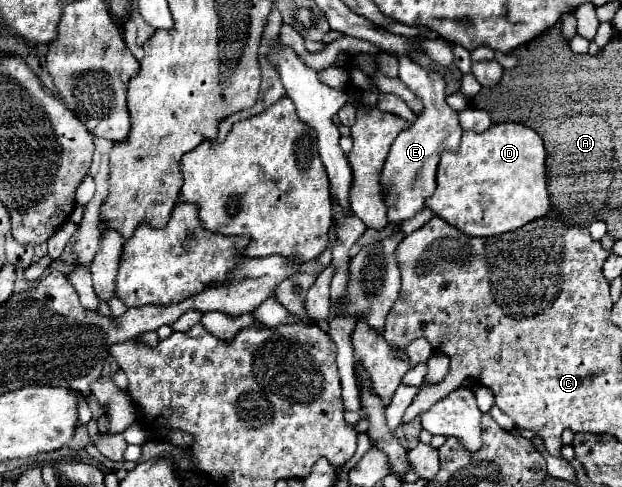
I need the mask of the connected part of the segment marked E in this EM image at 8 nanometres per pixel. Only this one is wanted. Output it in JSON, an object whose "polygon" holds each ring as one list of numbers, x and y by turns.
{"polygon":[[399,55,396,58,399,60,399,80,423,100,425,110,409,126,409,130,403,130,395,138,385,162,385,170,381,174,381,184,389,192,385,196,387,218,393,224,413,218,423,208,425,198,429,198,435,192,435,170,439,164,439,156,447,150,457,150,461,134,463,134,457,112,451,110,449,104,445,102,443,74,429,72,429,68,421,68,421,64,413,62,405,55]]}

